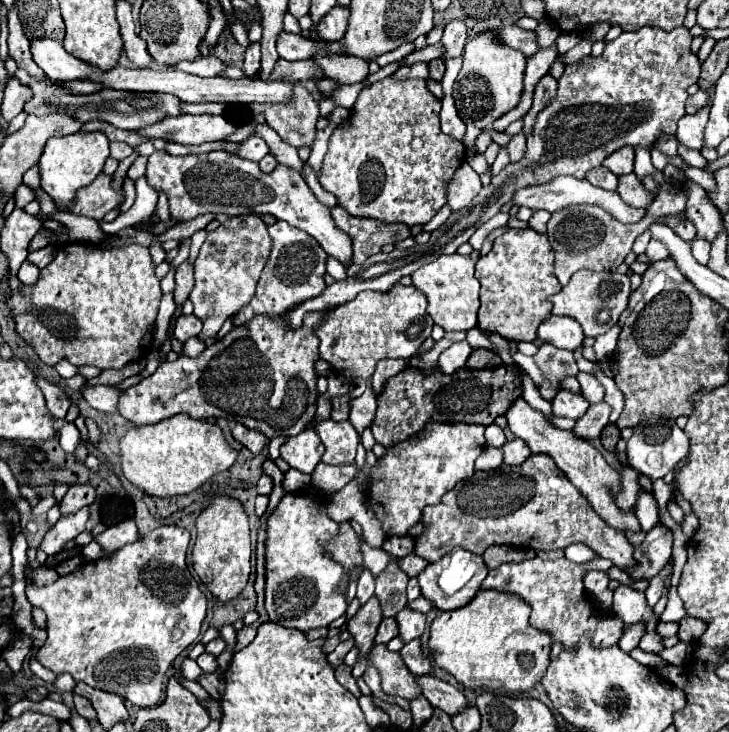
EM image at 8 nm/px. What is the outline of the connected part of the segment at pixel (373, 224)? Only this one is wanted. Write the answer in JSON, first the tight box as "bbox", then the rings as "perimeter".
{"bbox":[332,206,410,262],"perimeter":[[[342,206],[332,210],[332,218],[336,218],[336,226],[352,238],[354,262],[364,262],[364,258],[378,254],[384,244],[396,244],[410,236],[410,226],[402,222],[388,224],[374,218],[352,216]]]}

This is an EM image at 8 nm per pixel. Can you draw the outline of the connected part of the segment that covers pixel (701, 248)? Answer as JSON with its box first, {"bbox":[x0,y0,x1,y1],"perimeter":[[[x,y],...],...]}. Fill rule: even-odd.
{"bbox":[690,236,710,264],"perimeter":[[[696,236],[696,238],[692,238],[690,244],[692,244],[692,254],[696,256],[696,260],[700,264],[706,264],[710,258],[710,242],[700,238],[700,236]]]}

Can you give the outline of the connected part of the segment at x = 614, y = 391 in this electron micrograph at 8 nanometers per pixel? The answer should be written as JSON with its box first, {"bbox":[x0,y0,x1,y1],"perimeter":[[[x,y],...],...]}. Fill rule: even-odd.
{"bbox":[594,364,624,422],"perimeter":[[[596,364],[596,370],[594,370],[594,376],[596,376],[596,380],[598,380],[598,382],[604,386],[604,390],[606,390],[604,402],[606,402],[608,406],[612,406],[610,422],[616,422],[616,420],[618,420],[618,416],[622,414],[622,406],[624,406],[624,398],[622,398],[622,392],[616,388],[614,380],[602,372],[602,368],[600,368],[598,364]]]}

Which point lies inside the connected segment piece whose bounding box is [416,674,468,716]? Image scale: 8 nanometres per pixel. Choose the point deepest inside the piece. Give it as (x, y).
(440, 694)

